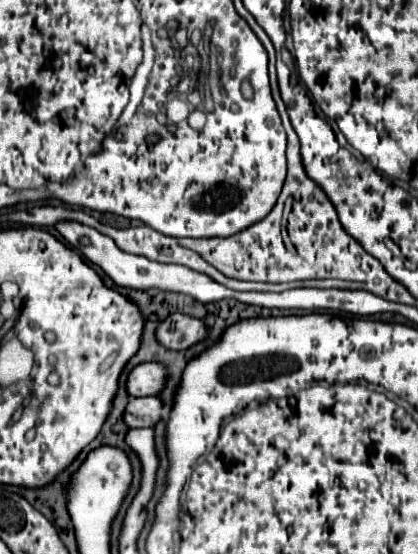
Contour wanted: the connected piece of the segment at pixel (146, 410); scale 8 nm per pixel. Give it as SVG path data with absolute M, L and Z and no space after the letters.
M157 397L131 399L123 413L123 423L129 429L153 427L161 419L161 401Z

